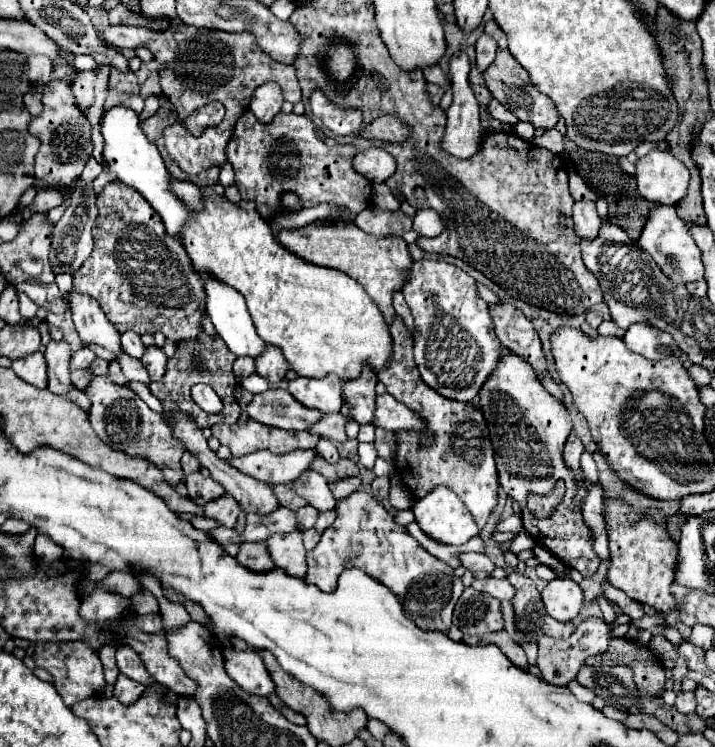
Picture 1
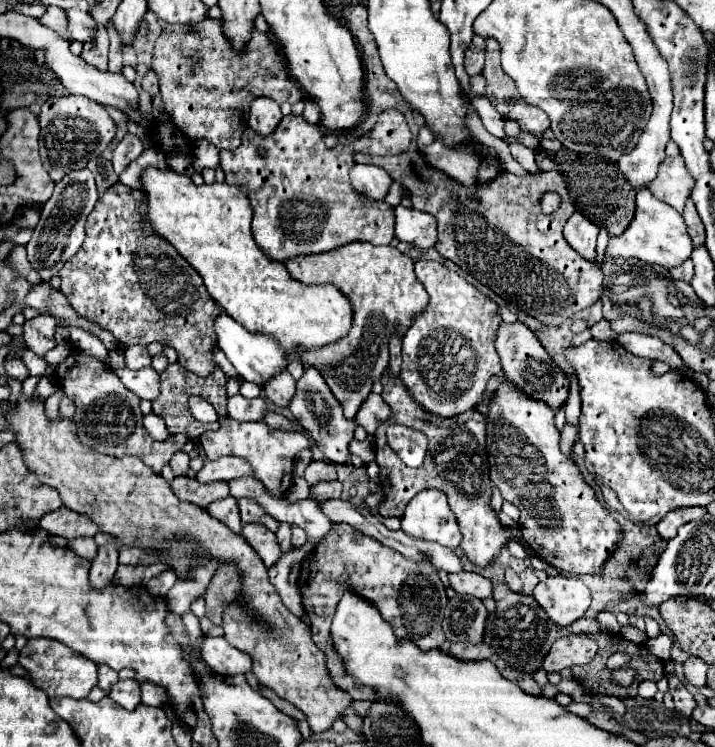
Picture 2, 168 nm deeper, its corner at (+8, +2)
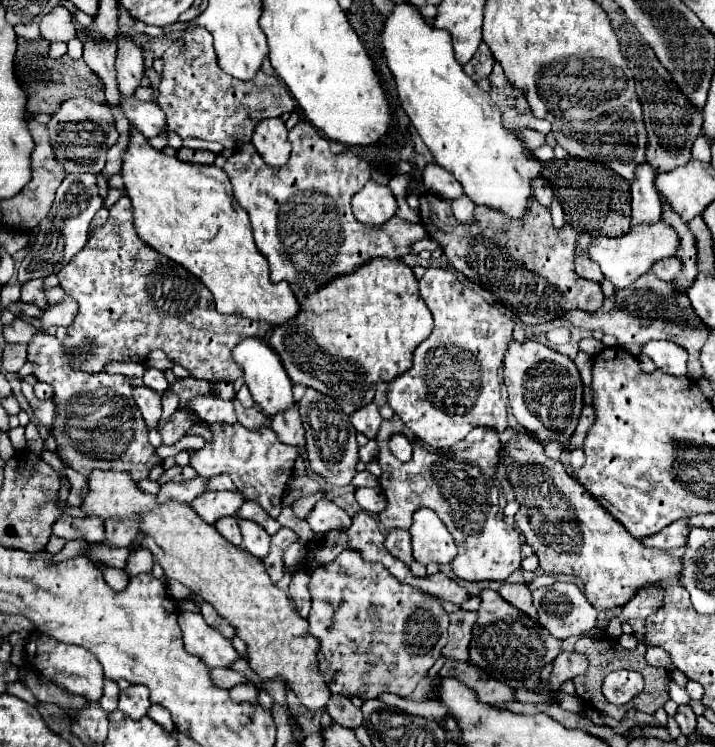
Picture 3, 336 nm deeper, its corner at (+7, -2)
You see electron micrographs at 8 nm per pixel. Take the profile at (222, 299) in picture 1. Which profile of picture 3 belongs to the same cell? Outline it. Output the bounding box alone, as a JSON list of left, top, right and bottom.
[233,339,295,419]

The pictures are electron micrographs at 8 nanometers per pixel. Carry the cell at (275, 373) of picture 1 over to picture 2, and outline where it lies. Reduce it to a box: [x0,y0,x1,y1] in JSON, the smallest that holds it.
[264,369,296,405]

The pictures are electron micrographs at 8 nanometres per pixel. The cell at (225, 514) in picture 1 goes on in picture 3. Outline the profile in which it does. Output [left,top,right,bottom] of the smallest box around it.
[217,517,243,547]

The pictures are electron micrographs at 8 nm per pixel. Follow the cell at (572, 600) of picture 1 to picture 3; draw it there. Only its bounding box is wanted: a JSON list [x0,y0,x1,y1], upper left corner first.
[533,581,597,639]

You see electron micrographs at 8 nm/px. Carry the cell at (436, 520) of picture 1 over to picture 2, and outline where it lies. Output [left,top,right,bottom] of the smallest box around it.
[402,489,462,549]

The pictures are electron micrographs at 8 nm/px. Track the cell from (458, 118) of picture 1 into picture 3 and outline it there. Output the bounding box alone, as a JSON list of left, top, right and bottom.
[423,163,463,199]

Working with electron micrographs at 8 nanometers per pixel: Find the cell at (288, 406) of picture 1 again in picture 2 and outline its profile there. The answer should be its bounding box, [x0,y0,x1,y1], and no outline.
[228,395,268,421]

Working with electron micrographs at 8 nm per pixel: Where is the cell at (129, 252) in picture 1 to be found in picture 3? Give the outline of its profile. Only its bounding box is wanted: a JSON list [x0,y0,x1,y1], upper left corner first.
[59,197,271,381]

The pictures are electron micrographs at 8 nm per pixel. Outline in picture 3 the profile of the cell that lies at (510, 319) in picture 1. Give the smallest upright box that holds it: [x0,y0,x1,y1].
[503,341,583,449]

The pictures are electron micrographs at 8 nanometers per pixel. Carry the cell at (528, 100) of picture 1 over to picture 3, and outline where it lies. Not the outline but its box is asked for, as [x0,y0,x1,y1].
[489,63,551,135]

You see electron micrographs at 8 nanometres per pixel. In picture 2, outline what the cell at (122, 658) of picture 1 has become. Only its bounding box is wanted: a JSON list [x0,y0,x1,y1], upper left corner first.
[140,683,168,707]

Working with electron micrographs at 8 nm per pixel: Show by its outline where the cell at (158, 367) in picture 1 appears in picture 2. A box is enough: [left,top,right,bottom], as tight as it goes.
[114,367,160,399]

